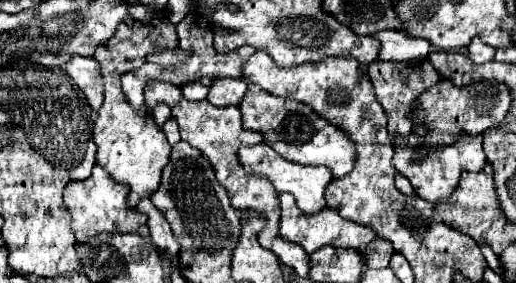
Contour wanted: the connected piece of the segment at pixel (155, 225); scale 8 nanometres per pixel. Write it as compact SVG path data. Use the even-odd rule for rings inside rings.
M140 199L140 203L136 205L136 209L138 209L140 213L146 213L146 215L148 215L148 229L150 229L152 241L158 245L158 249L162 249L168 257L178 255L178 251L180 251L178 241L174 239L174 233L172 233L168 221L166 221L164 215L152 205L152 201L150 201L150 199Z

